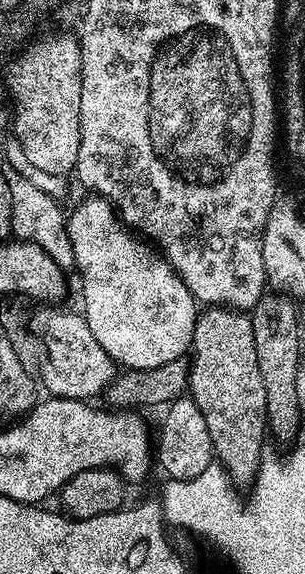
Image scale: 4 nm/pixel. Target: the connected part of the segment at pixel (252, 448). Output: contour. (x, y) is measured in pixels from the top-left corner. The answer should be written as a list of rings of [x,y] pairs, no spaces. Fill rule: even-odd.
[[[208,307],[197,316],[194,335],[192,336],[192,347],[190,350],[191,369],[189,371],[187,392],[190,394],[194,403],[198,403],[198,411],[206,418],[206,428],[210,430],[210,443],[215,460],[224,466],[224,472],[232,480],[233,485],[237,487],[251,486],[256,479],[256,473],[260,470],[262,452],[264,447],[264,437],[268,427],[268,412],[266,411],[266,387],[262,384],[262,371],[258,371],[258,351],[254,347],[254,327],[252,318],[247,312],[237,311],[227,307]]]

